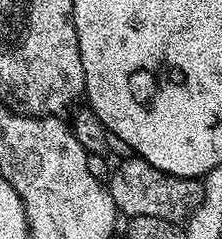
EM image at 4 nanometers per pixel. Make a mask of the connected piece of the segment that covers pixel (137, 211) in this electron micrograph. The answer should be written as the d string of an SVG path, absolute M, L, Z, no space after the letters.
M132 155L118 160L107 177L109 198L118 214L130 217L150 217L184 222L193 216L203 196L203 185L196 177L176 177L151 167L141 157Z

